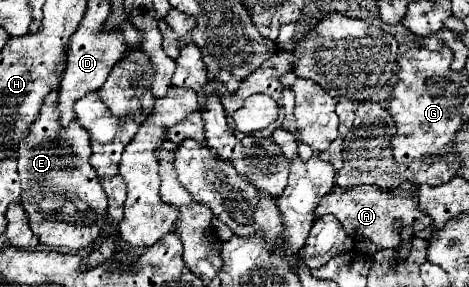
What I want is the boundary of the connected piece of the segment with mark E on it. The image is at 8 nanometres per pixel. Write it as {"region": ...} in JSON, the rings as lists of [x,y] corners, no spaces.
{"region":[[[54,89],[44,99],[40,115],[28,129],[28,135],[16,147],[22,179],[20,203],[42,245],[84,249],[102,237],[106,227],[106,195],[90,165],[90,155],[88,131],[76,119],[68,127],[60,125],[58,89]]]}

